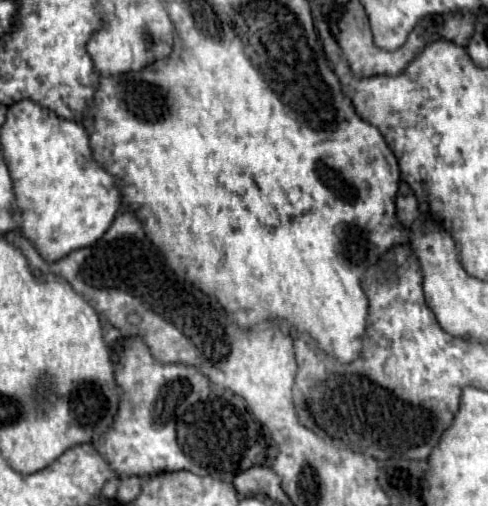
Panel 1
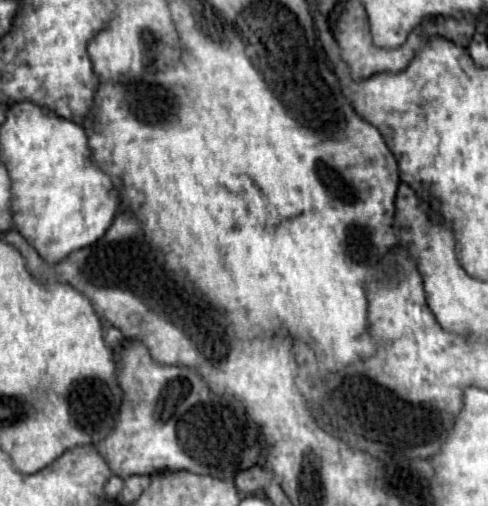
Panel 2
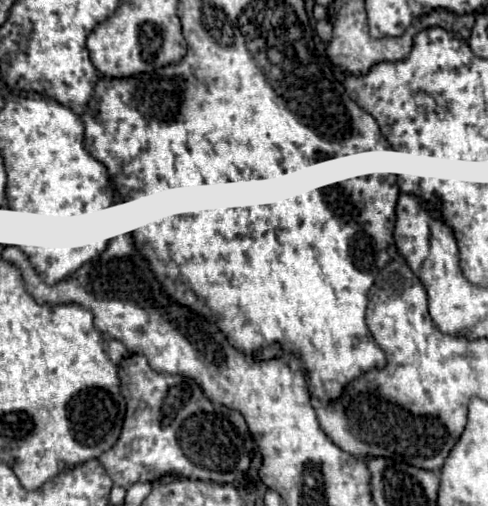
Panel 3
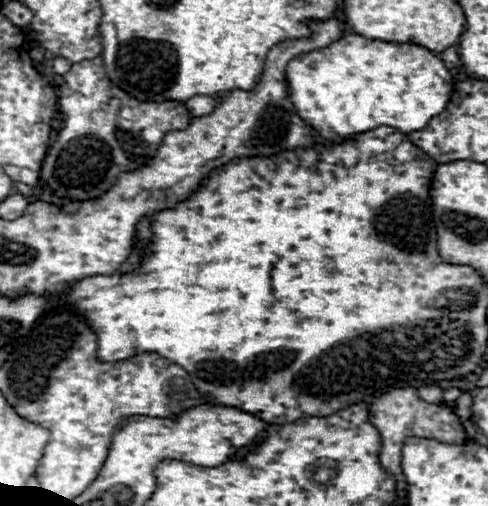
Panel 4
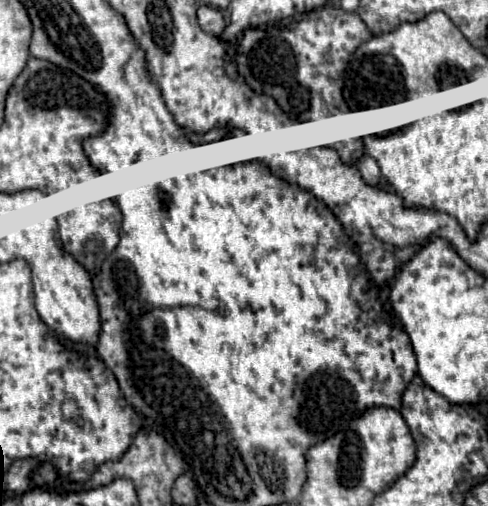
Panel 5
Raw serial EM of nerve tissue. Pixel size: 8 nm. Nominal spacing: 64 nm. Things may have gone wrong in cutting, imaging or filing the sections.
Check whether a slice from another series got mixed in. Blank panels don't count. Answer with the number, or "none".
none

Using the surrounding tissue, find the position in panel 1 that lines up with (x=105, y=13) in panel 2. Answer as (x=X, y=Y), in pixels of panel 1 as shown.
(x=105, y=13)

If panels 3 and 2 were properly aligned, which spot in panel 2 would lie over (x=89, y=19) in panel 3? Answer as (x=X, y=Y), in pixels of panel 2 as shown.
(x=90, y=29)

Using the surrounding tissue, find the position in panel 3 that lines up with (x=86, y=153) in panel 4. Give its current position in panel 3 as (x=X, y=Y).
(x=196, y=440)

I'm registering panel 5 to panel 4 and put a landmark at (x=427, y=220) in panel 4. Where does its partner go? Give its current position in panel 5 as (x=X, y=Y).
(x=343, y=426)

